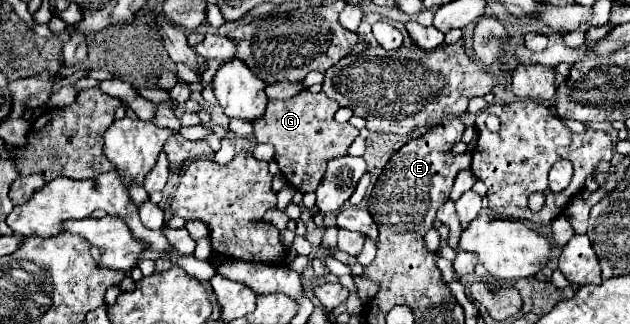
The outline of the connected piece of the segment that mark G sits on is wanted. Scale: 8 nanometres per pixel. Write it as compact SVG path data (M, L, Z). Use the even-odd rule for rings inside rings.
M308 89L300 91L292 99L270 99L266 105L266 113L260 119L254 119L254 137L258 143L272 143L276 149L276 163L286 177L286 181L302 193L316 191L324 167L330 159L346 155L352 141L358 137L358 129L352 125L336 123L334 113L340 105L328 99L322 91L312 93Z

